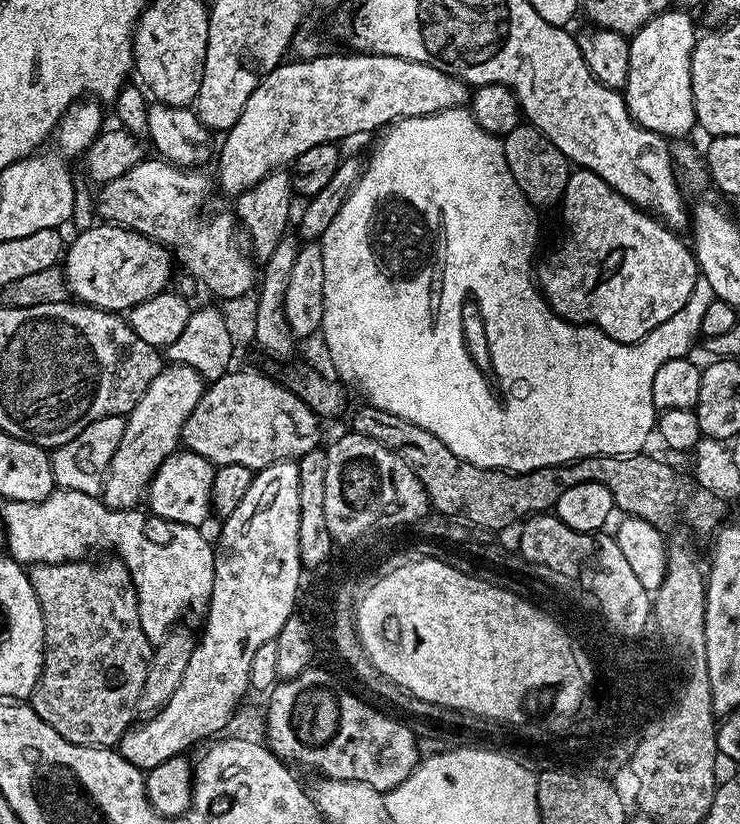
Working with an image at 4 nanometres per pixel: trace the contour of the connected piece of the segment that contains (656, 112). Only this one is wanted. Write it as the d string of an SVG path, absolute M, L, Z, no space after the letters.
M665 10L651 20L647 20L637 32L631 33L628 49L630 50L630 70L628 80L624 83L622 95L628 113L637 124L651 132L672 140L683 139L692 128L695 129L696 107L693 104L692 86L692 49L696 47L698 31L692 25L687 11Z

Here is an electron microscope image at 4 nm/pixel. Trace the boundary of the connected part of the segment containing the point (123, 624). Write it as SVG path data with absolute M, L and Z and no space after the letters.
M104 558L101 564L91 564L91 559L67 560L64 564L33 564L27 569L28 581L30 586L34 586L34 594L40 603L42 610L42 622L44 623L44 665L40 671L40 677L36 683L36 689L32 691L30 703L32 709L66 742L86 746L87 748L111 748L115 749L119 745L120 739L124 733L133 727L134 713L136 712L136 703L142 694L142 682L146 682L146 670L148 661L152 659L154 646L146 638L142 630L142 622L138 614L138 594L134 582L128 573L128 567L118 558Z

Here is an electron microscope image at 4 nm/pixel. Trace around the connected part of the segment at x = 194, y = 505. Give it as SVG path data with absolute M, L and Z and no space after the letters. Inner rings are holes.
M177 450L169 454L166 462L158 466L158 470L148 483L146 493L147 511L160 520L169 520L172 526L200 528L213 515L212 501L214 493L214 474L216 468L206 458L187 450Z

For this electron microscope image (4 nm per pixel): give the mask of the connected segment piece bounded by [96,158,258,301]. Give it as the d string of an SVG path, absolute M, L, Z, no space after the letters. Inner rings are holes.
M161 158L153 159L141 160L129 172L122 174L122 178L114 178L114 182L99 189L100 197L96 200L96 208L100 211L99 219L117 226L127 226L132 231L141 232L143 236L150 236L157 243L167 246L174 253L179 267L181 264L189 272L185 273L199 287L201 284L202 287L209 288L214 295L220 296L221 301L251 293L258 280L258 268L253 257L245 249L245 253L240 249L241 233L238 231L235 215L231 211L216 212L207 220L204 217L204 203L208 200L208 180L200 173L202 171L180 167Z

